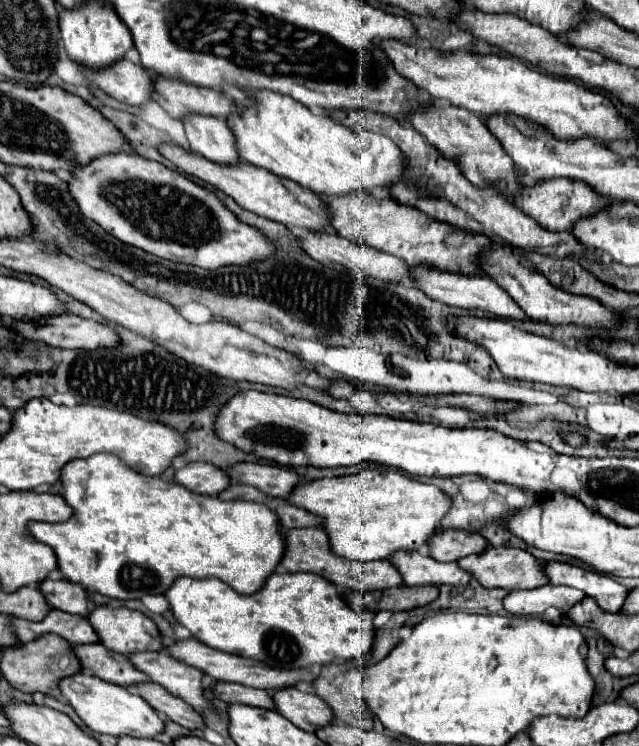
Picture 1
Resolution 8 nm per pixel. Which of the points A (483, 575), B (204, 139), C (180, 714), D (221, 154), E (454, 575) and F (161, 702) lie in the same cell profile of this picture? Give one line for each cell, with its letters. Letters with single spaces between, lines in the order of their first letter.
A
B D
C F
E

